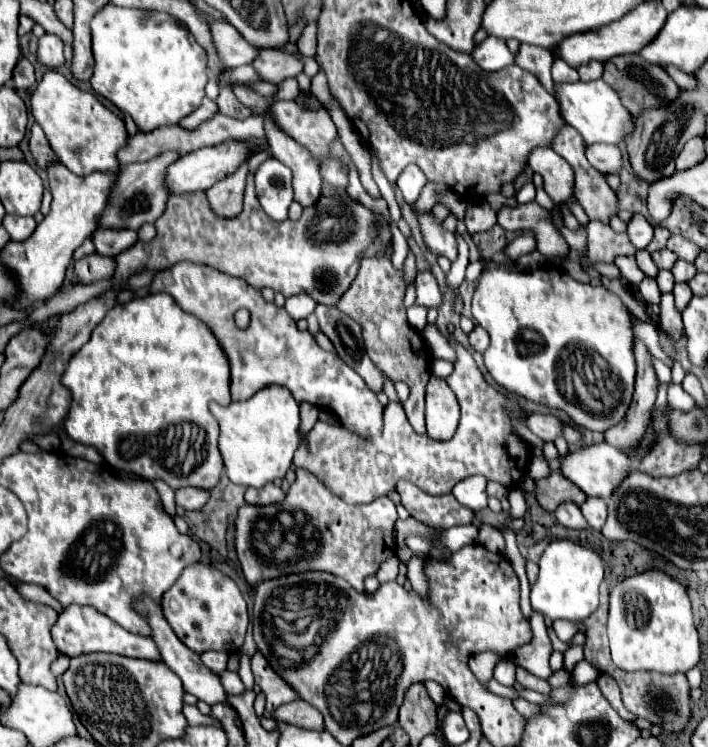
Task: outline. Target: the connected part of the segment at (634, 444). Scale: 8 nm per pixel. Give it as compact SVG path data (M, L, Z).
M635 338L635 360L637 360L637 380L629 412L625 420L621 420L621 424L605 432L605 442L621 452L633 452L639 448L647 432L645 428L649 426L649 418L659 388L655 370L651 366L651 354L641 338Z

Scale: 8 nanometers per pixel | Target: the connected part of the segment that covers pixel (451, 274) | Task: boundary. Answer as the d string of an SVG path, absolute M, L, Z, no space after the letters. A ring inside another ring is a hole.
M455 233L458 244L458 258L452 263L447 273L448 286L452 291L457 291L465 278L465 271L469 264L469 248L459 233ZM457 279L457 280L455 280Z

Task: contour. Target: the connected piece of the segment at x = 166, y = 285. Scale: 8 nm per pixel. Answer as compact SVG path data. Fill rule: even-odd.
M181 262L173 268L159 270L153 276L149 294L155 292L167 292L185 312L197 316L211 328L225 352L225 358L229 360L231 400L247 400L259 388L277 384L285 386L299 404L309 402L313 406L333 410L339 416L339 422L361 440L369 440L383 432L385 408L377 400L377 394L369 392L361 376L357 376L357 372L353 372L353 368L349 368L337 354L323 350L307 330L301 334L297 322L285 312L285 308L277 308L273 302L267 302L261 292L245 280L209 266ZM239 308L247 308L251 312L251 320L245 330L239 330L233 320L233 314Z

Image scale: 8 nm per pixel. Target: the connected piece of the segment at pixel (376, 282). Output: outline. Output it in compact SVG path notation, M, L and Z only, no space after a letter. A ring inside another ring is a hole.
M389 254L389 256L365 258L351 288L337 300L335 306L361 324L365 348L373 364L381 368L391 380L401 380L411 388L411 396L407 402L403 402L403 408L413 430L417 434L423 434L425 432L425 386L431 378L431 372L429 372L425 342L419 338L419 332L409 326L403 298L405 298L403 272L401 270L397 272L391 266L391 254Z

